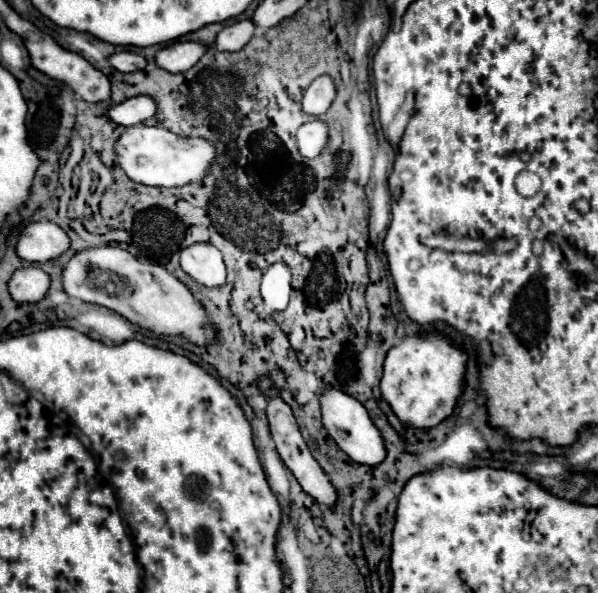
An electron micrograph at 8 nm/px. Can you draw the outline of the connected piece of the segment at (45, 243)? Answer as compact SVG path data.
M36 221L26 225L18 241L18 255L30 263L46 263L70 247L70 239L62 227L50 221Z

